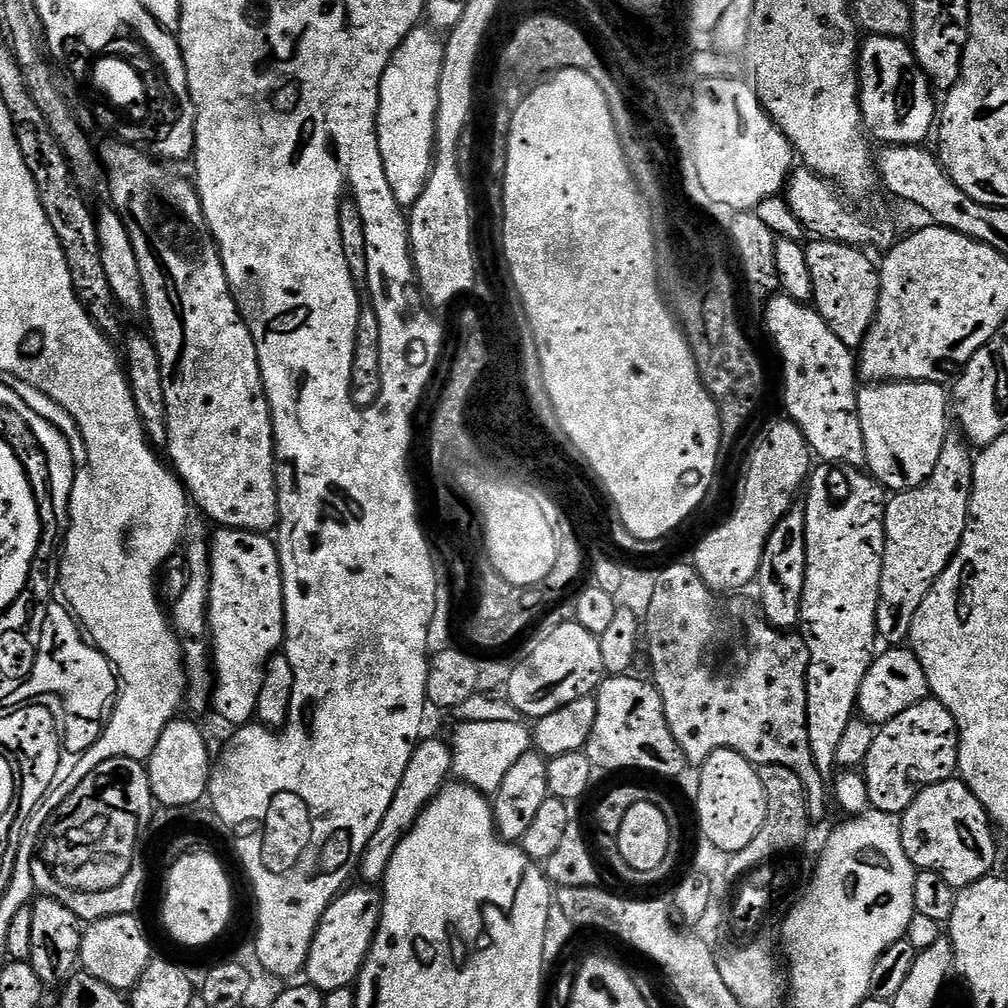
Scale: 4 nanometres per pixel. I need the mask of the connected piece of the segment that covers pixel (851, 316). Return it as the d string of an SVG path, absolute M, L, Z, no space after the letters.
M809 239L806 244L806 262L810 266L810 275L814 281L814 294L811 301L814 303L816 313L824 319L826 326L842 338L848 348L859 349L860 343L866 338L870 326L878 310L878 294L880 293L880 269L877 261L867 256L867 251L851 244L839 244L833 240Z

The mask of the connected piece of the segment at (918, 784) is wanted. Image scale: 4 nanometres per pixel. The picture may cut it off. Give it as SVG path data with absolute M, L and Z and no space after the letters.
M934 698L902 710L890 722L879 725L862 775L868 787L868 802L875 811L902 814L922 788L951 780L958 772L960 732L954 714Z

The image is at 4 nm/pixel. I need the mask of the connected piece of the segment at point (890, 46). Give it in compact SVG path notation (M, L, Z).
M869 35L861 43L860 58L860 113L864 119L867 135L873 141L881 140L881 145L923 145L928 135L933 135L938 120L938 100L935 100L932 83L922 66L912 53L912 45L907 39Z

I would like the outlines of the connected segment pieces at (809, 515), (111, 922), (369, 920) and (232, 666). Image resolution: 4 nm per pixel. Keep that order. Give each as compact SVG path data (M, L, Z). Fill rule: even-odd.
M827 462L821 463L813 471L807 485L806 496L808 500L804 504L804 513L806 514L806 586L802 594L802 606L800 607L799 631L802 633L806 646L810 650L810 666L808 667L808 681L806 682L806 734L810 734L810 754L814 754L814 766L818 766L818 774L828 782L833 779L838 765L838 745L842 739L842 733L846 726L857 715L858 701L860 699L860 687L862 678L870 670L874 657L877 655L878 637L876 634L876 611L878 610L878 598L880 597L880 579L882 578L882 558L884 557L884 505L886 503L886 489L879 480L873 478L867 471L859 468L850 468L847 466L833 466ZM832 484L836 487L836 492L840 495L840 501L837 502L832 497Z
M129 914L91 921L80 937L80 964L83 971L98 978L98 982L106 982L106 986L121 994L135 988L154 959L152 944L138 917L139 915Z
M372 886L359 887L349 887L341 891L340 895L328 905L310 942L308 961L304 964L303 975L307 983L317 988L319 992L327 994L355 985L368 957L372 940L380 928L380 915L384 905L381 893Z
M220 528L217 536L210 540L210 583L208 585L208 625L210 631L210 662L214 667L214 676L218 686L213 687L210 701L213 709L220 711L224 720L229 720L232 726L240 726L253 719L258 702L260 678L268 665L268 657L277 655L284 642L284 579L278 566L278 548L275 543L268 544L269 537L264 534L253 534L241 528Z

